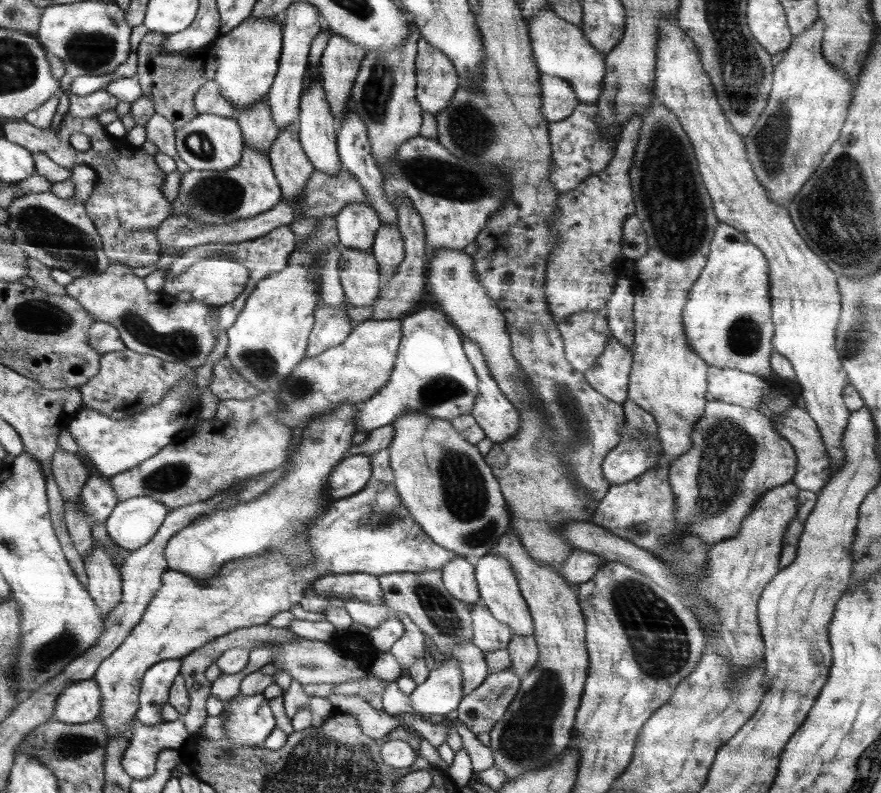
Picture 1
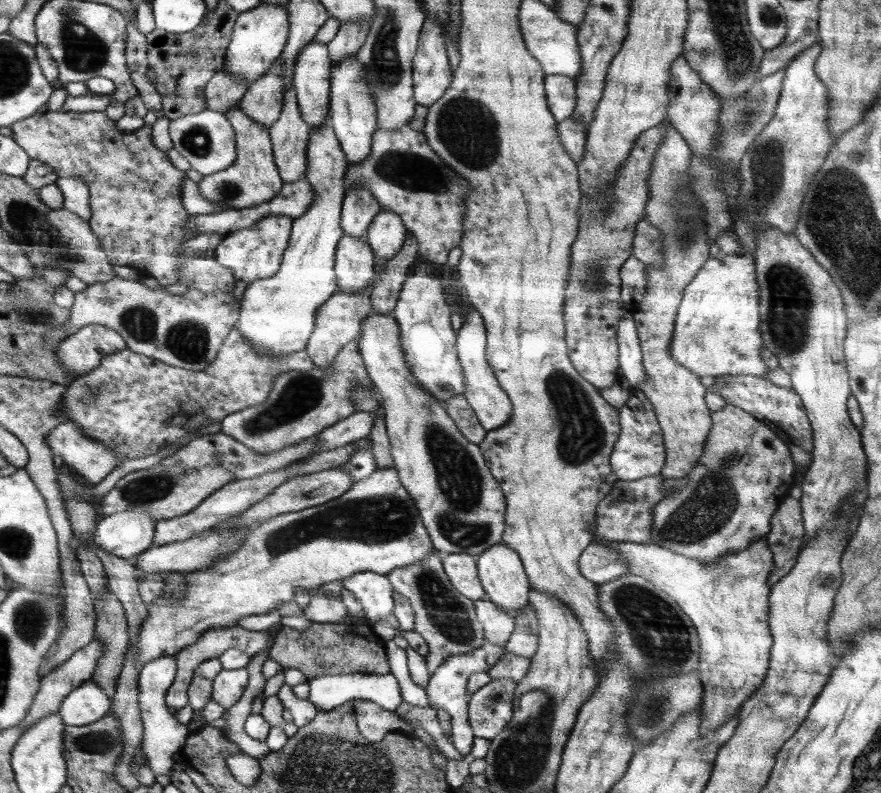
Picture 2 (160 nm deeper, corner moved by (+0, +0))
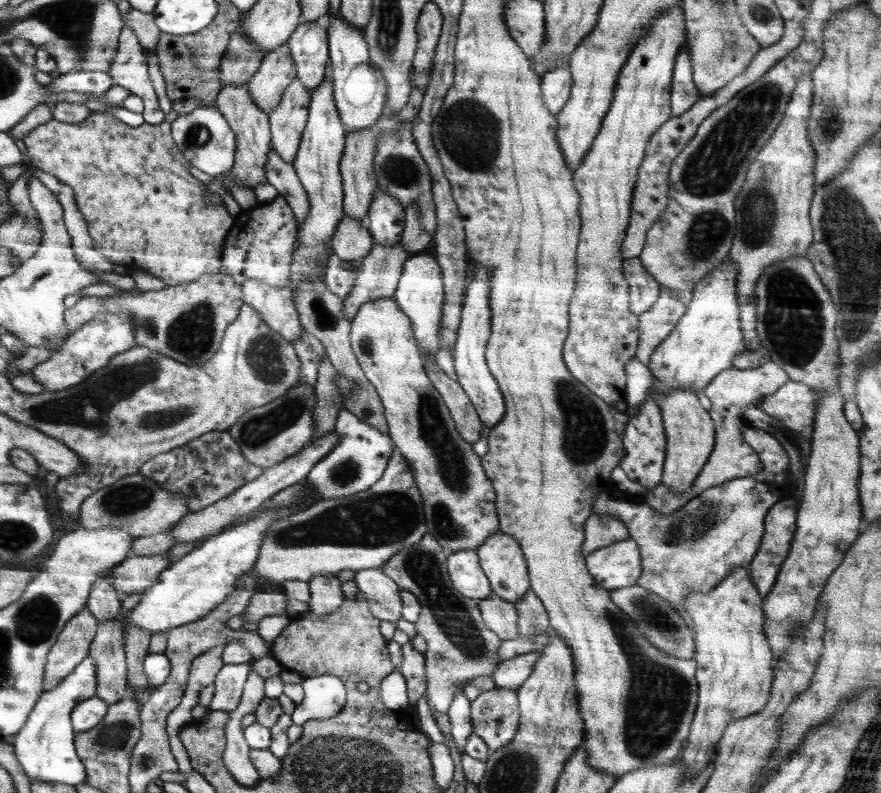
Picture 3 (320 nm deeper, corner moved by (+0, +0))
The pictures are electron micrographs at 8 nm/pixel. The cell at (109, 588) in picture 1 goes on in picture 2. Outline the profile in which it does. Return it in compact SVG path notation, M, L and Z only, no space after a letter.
M111 592L94 598L95 613L97 616L95 625L95 637L98 637L104 643L104 656L96 664L95 676L91 681L98 684L103 691L113 698L118 689L119 675L123 671L123 658L128 649L128 634L126 634L126 619L124 618L125 607Z

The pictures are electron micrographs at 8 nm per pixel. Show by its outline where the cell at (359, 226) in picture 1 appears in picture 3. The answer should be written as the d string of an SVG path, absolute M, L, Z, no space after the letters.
M384 115L367 129L345 134L345 150L340 162L340 175L342 175L344 188L343 212L348 218L365 221L371 202L374 199L374 194L378 189L378 180L376 180L374 169L372 169L372 159L374 159L376 152L377 136L379 136L380 132L397 130L401 124L405 124L405 122L398 117L386 117Z

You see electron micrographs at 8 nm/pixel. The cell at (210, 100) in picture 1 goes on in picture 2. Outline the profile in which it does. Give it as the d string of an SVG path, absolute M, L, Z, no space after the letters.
M226 66L218 69L205 88L206 106L210 110L225 112L238 106L249 86L238 77L233 77Z

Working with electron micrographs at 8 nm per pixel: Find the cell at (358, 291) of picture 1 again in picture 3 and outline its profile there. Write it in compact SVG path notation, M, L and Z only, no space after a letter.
M344 215L336 232L330 239L333 254L346 263L360 263L371 252L374 245L372 235L367 230L365 221L354 220Z

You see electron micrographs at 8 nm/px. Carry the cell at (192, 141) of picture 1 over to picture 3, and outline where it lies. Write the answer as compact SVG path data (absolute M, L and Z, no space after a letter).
M198 107L188 114L179 116L172 121L172 134L176 146L192 167L202 170L204 174L218 177L229 173L234 165L236 139L234 131L229 127L227 118L215 107Z

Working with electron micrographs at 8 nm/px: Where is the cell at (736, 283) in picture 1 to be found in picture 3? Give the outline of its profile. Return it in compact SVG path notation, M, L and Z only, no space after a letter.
M729 255L725 258L725 261L717 266L712 272L709 272L704 278L700 279L698 283L694 286L694 293L692 293L692 300L688 303L687 309L685 313L682 315L682 318L677 322L677 325L674 327L674 330L670 332L670 334L656 347L656 350L651 354L649 358L649 363L647 367L652 372L654 379L653 385L649 386L647 396L649 396L652 400L656 401L661 394L667 394L671 390L686 390L686 391L696 391L703 390L707 384L720 372L728 370L733 367L733 362L736 357L739 356L740 353L743 353L744 350L744 339L743 332L740 328L740 319L739 319L739 301L736 296L736 278L737 276L737 268L735 264L729 259Z

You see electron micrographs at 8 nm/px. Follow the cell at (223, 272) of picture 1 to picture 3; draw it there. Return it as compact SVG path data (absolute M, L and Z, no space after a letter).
M92 112L86 120L78 124L58 122L52 118L48 122L33 128L23 138L23 141L28 151L27 156L30 158L33 166L42 170L42 172L52 174L52 176L58 178L64 185L72 188L78 211L80 211L80 213L84 215L84 219L86 219L88 233L92 236L96 249L104 254L106 258L121 265L137 264L141 270L147 271L148 273L150 272L152 276L160 278L160 280L166 284L166 287L190 284L190 282L198 281L199 278L204 275L219 272L222 266L223 243L226 241L228 232L232 229L234 218L227 212L226 206L207 205L206 201L204 201L207 187L190 174L190 160L188 160L182 152L178 152L179 148L174 146L172 138L170 138L169 121L164 121L157 125L144 122L140 126L131 127L106 112Z

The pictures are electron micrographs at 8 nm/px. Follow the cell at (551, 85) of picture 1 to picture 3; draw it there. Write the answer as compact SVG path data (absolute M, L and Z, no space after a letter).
M568 66L554 68L541 76L541 93L546 108L558 114L569 99L573 78Z

